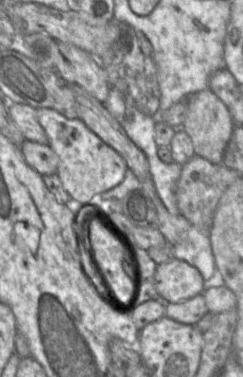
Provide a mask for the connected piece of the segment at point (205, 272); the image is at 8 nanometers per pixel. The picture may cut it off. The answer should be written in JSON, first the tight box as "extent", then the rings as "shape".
{"extent":[173,225,216,282],"shape":[[[192,225],[173,245],[173,257],[195,267],[204,282],[211,278],[216,269],[209,233]]]}

